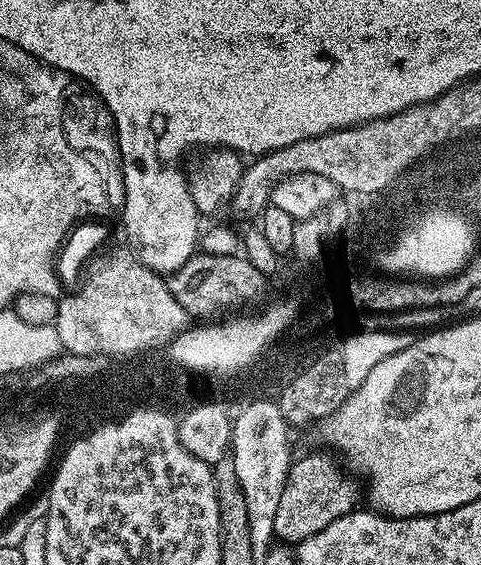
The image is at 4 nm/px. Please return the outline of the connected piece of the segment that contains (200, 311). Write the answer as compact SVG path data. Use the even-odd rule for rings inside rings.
M201 251L195 252L194 256L188 258L168 277L168 284L176 303L180 303L180 307L184 307L184 311L191 318L202 317L198 319L222 319L235 311L245 310L242 309L245 305L254 305L265 295L266 283L267 278L246 260L245 256L210 255Z

